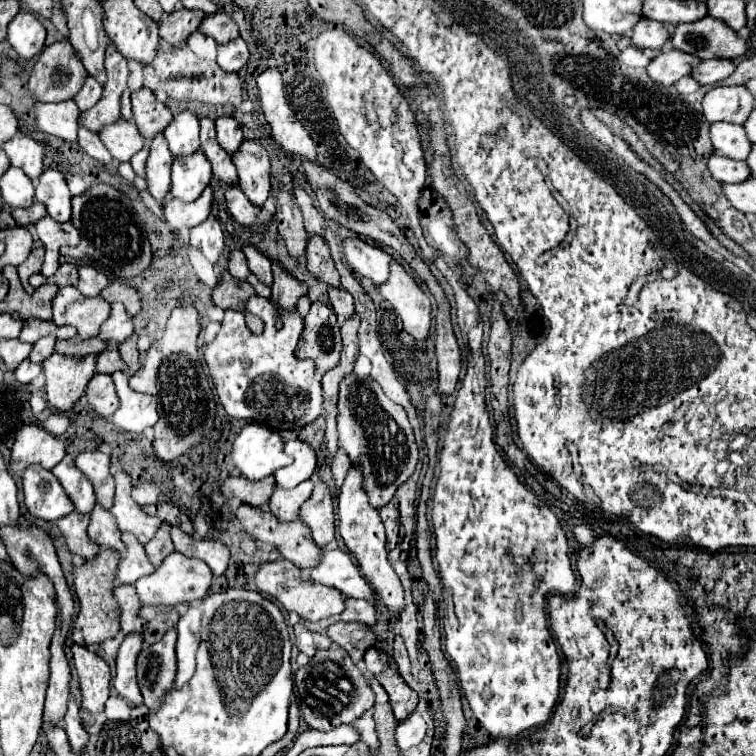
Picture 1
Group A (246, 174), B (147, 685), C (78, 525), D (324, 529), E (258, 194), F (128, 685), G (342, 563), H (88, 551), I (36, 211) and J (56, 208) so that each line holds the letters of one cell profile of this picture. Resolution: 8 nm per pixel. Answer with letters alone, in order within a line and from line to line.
A E
B
C H
D
F
G
I
J

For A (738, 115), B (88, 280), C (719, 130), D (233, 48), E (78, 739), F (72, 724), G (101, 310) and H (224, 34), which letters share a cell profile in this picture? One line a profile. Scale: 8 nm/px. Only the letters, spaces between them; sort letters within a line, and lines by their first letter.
A
B
C
D
E F
G
H

